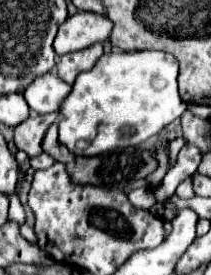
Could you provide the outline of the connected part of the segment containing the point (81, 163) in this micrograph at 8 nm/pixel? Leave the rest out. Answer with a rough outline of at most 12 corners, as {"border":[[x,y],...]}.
{"border":[[57,141],[43,151],[67,167],[73,183],[125,189],[155,171],[155,149],[115,149],[77,157]]}

